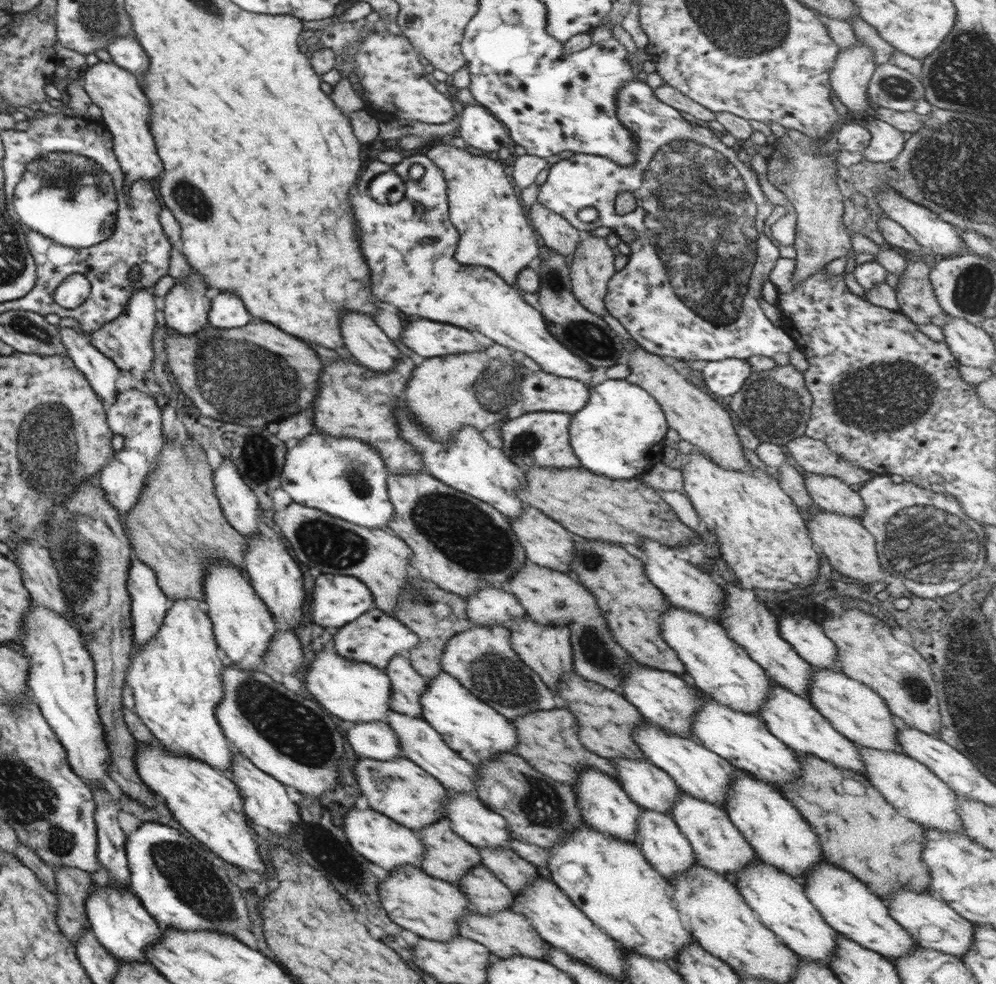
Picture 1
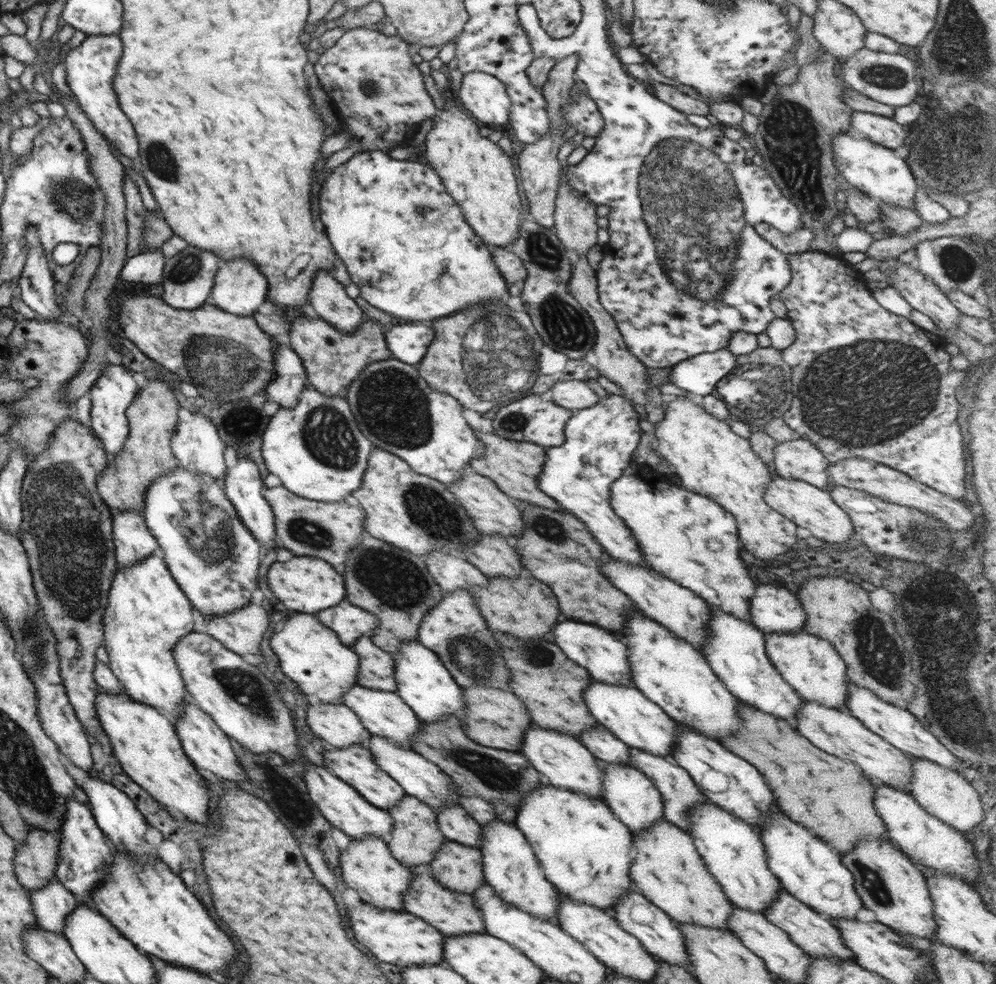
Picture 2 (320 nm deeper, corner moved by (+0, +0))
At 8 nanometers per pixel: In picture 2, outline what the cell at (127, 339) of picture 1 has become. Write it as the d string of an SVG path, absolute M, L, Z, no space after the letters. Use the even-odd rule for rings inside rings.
M149 248L128 258L119 278L124 281L124 284L129 284L129 288L139 286L138 290L143 289L144 286L159 284L163 281L165 261L162 250Z

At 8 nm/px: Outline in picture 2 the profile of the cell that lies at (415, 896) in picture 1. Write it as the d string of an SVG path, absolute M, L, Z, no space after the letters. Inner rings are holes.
M366 835L363 839L352 839L347 848L340 850L339 867L342 869L344 884L354 889L363 903L380 910L406 912L404 894L412 884L412 874L407 865L392 856L386 841L382 838Z

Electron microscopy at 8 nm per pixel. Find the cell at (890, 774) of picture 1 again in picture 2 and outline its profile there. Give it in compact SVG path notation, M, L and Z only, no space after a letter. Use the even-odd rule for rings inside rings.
M803 699L795 718L797 718L795 720L797 731L804 738L808 738L816 748L834 754L838 758L850 760L875 783L882 782L889 787L910 792L909 784L913 775L912 757L892 746L880 735L868 730L860 720L846 710L828 708L823 704Z

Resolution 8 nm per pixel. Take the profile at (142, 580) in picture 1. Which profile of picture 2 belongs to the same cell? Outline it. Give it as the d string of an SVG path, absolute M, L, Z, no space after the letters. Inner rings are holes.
M112 509L115 559L122 567L129 567L144 557L154 554L158 547L148 531L144 517L138 511Z

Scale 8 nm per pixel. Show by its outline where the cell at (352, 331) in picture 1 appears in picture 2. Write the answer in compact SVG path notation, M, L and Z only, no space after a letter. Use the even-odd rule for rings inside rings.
M318 272L310 290L310 306L321 319L338 331L354 332L365 318L362 309L348 296L345 286L330 272Z

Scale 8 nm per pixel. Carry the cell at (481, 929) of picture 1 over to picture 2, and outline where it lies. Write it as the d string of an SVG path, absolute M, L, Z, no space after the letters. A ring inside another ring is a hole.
M409 867L409 871L412 874L412 884L410 884L408 892L404 894L406 912L437 928L446 937L467 935L468 933L487 933L480 909L476 907L476 902L471 895L450 892L450 890L442 888L430 873L420 874L416 868L411 867Z

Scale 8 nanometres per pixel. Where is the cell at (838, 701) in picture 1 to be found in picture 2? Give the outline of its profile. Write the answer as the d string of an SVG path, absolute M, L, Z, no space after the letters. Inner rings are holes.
M802 631L773 632L766 635L765 652L776 670L802 699L828 708L846 710L849 682L847 666L837 650L825 638Z

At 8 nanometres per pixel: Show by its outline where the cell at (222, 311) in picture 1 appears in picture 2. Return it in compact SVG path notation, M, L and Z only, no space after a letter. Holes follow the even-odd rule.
M252 260L223 261L215 274L210 303L220 310L250 317L266 300L268 282Z

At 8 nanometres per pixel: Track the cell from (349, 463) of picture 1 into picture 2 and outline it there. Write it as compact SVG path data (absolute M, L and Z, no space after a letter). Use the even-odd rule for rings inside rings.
M310 384L303 388L296 408L278 408L262 434L262 459L269 474L275 475L290 492L305 499L340 503L364 480L372 442L362 435L350 406L344 398L322 396Z

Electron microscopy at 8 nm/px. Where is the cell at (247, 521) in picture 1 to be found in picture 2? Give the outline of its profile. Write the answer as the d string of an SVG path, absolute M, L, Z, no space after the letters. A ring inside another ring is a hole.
M192 412L188 418L180 420L176 432L172 436L172 454L176 456L181 468L187 469L192 474L206 474L212 480L223 482L226 480L228 468L224 460L224 442L218 436L216 426L200 412Z

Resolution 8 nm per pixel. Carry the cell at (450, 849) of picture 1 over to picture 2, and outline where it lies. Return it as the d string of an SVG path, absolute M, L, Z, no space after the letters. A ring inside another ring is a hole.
M404 795L387 811L393 818L393 831L385 841L392 856L408 867L431 864L435 852L439 851L440 845L446 840L437 825L436 813L433 808L416 797Z

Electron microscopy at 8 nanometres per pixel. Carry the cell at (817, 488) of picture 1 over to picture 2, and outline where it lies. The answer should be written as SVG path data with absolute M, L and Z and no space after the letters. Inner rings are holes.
M798 436L794 440L777 442L774 450L773 473L826 489L830 463L812 442Z

